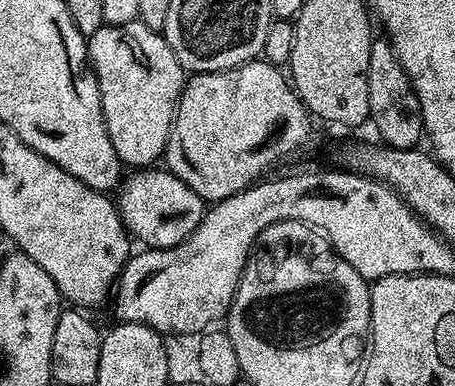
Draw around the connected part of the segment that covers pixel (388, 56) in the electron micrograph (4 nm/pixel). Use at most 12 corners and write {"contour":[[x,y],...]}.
{"contour":[[385,37],[368,52],[369,121],[385,145],[423,141],[420,100]]}

